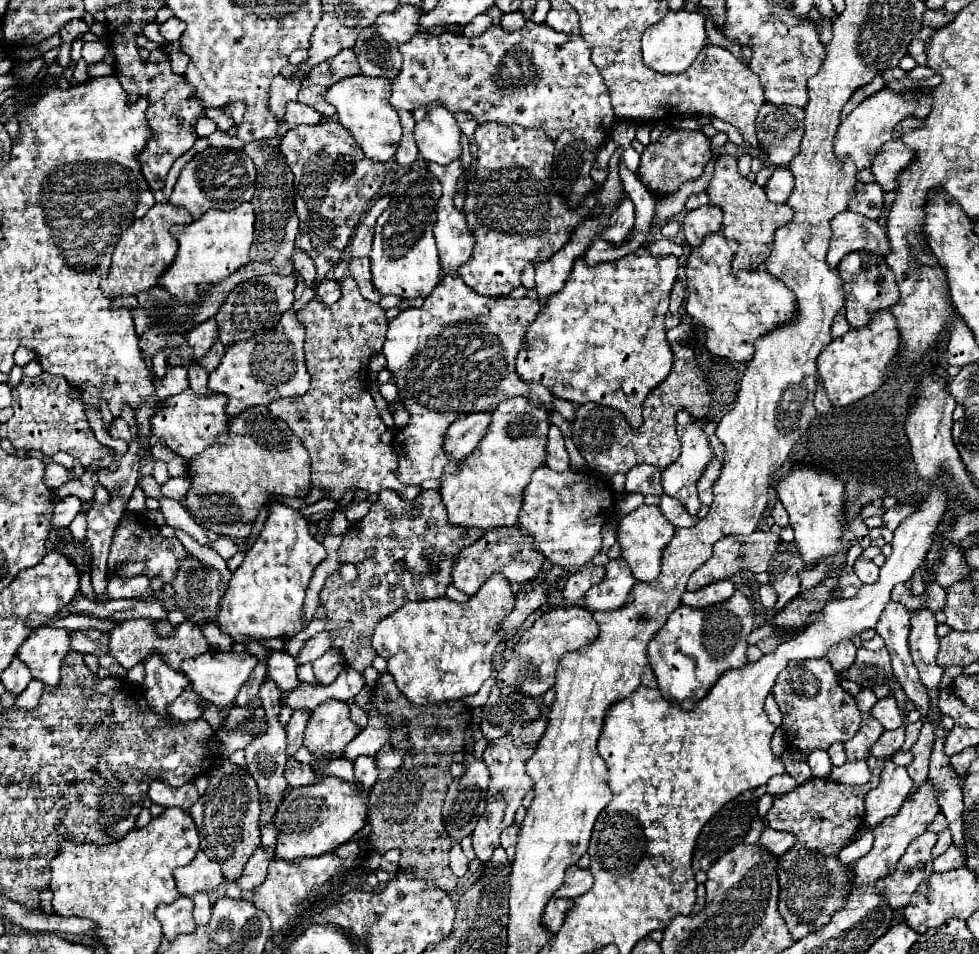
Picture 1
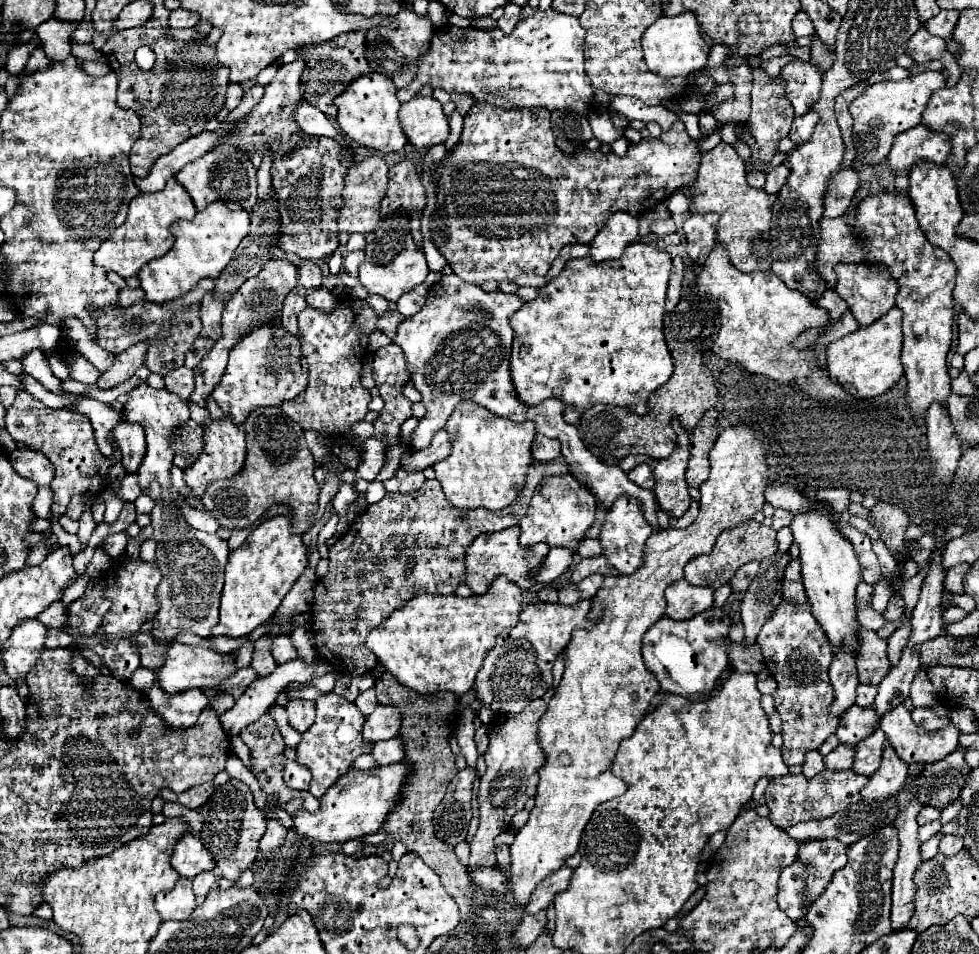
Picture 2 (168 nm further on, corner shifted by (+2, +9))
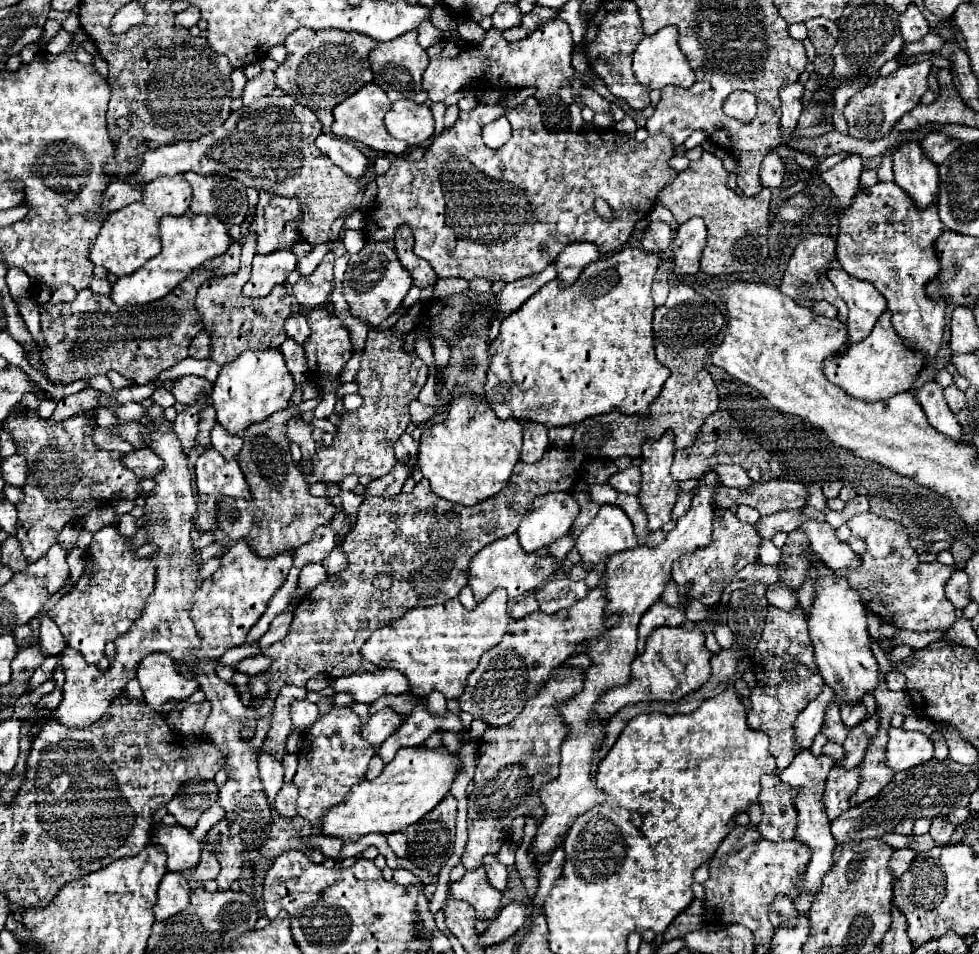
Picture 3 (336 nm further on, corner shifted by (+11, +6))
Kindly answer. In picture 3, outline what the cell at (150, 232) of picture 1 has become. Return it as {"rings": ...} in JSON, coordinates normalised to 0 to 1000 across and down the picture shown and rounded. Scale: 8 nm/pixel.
{"rings":[[[165,184],[151,191],[147,195],[147,208],[143,212],[131,214],[129,218],[114,222],[110,226],[110,233],[106,233],[106,237],[102,239],[92,262],[92,273],[96,275],[96,279],[104,279],[112,287],[123,291],[123,289],[135,287],[151,270],[157,270],[159,266],[163,266],[165,256],[161,245],[161,233],[170,224],[176,224],[176,226],[190,224],[194,216],[194,203],[196,203],[196,197],[192,195],[192,191],[188,193],[186,184],[176,184],[176,187]]]}

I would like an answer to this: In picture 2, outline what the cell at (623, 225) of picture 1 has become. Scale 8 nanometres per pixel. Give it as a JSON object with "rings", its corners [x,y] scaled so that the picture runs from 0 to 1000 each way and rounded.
{"rings":[[[628,223],[622,227],[620,236],[604,253],[602,267],[606,276],[616,276],[620,271],[632,271],[636,261],[651,253],[653,248],[653,230],[642,223]]]}

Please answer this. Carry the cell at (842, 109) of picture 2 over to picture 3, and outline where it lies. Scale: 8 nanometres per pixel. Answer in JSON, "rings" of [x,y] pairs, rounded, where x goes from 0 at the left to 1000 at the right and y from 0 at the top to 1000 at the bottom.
{"rings":[[[864,161],[864,166],[860,166],[854,174],[850,174],[840,182],[840,189],[850,197],[860,218],[864,218],[866,212],[876,201],[878,180],[880,180],[878,161]]]}

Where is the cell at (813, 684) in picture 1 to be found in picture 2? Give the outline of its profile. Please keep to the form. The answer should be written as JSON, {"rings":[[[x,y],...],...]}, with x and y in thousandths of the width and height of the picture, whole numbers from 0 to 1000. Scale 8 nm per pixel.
{"rings":[[[798,630],[790,647],[779,655],[773,674],[785,705],[794,714],[790,735],[800,758],[800,798],[804,802],[818,802],[826,785],[837,785],[839,779],[855,766],[857,752],[847,749],[847,739],[851,735],[851,720],[845,708],[847,695],[851,693],[849,676],[835,649],[828,645],[828,634],[808,630]]]}

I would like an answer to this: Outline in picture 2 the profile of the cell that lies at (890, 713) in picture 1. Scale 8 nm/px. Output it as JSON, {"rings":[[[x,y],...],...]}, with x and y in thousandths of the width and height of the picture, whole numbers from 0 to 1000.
{"rings":[[[922,739],[914,741],[912,745],[904,747],[900,752],[900,758],[898,758],[900,766],[904,768],[906,777],[914,783],[916,791],[926,800],[953,800],[953,798],[959,798],[963,796],[965,791],[973,789],[978,785],[978,773],[980,773],[980,764],[975,760],[969,760],[969,762],[963,762],[959,766],[939,766],[939,762],[933,758],[931,749],[926,747],[926,743]]]}

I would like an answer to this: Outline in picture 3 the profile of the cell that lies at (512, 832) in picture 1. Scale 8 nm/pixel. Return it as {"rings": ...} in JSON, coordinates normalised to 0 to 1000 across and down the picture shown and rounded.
{"rings":[[[498,895],[494,899],[494,910],[496,910],[496,916],[503,925],[503,929],[507,929],[509,933],[515,933],[517,929],[517,920],[519,920],[519,912],[515,906],[511,906],[503,895]]]}

